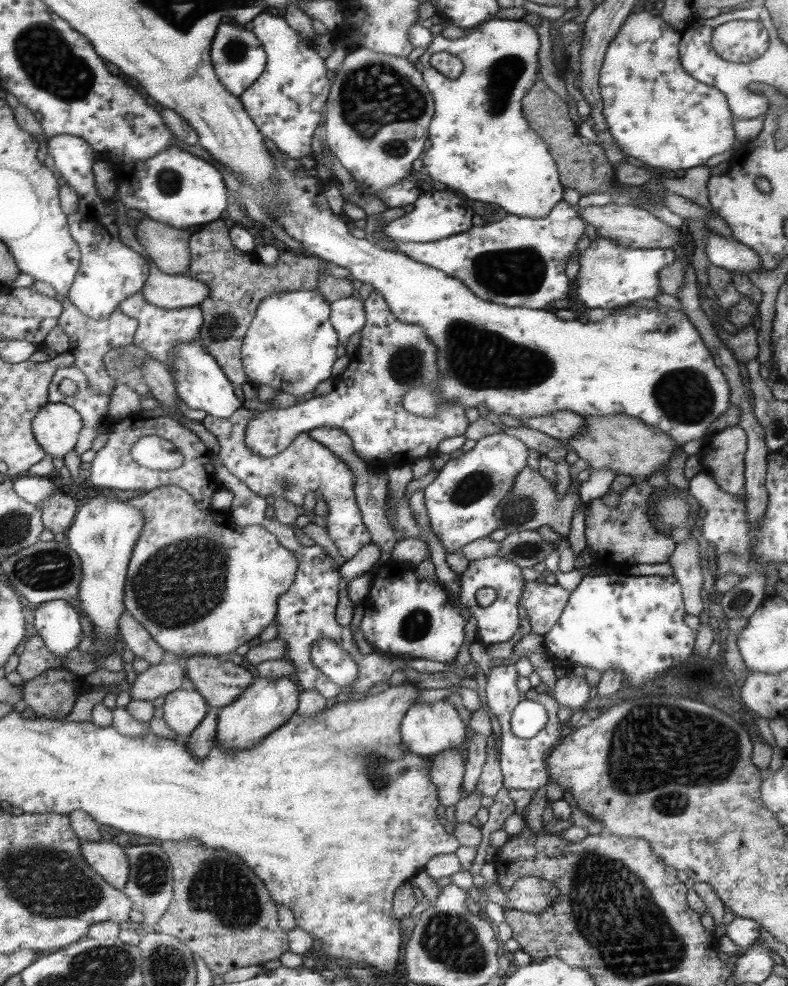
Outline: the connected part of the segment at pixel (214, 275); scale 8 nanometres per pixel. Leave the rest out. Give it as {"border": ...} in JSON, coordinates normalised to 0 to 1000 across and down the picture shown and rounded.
{"border":[[[286,222],[274,223],[264,228],[259,228],[254,235],[246,236],[241,243],[241,255],[242,271],[236,279],[246,284],[258,286],[264,290],[266,295],[264,302],[251,308],[258,314],[258,334],[253,339],[250,347],[263,352],[263,355],[266,355],[266,358],[275,364],[288,382],[299,389],[310,389],[313,386],[313,378],[308,372],[306,349],[313,341],[319,327],[324,325],[324,318],[326,317],[330,305],[348,297],[401,294],[405,289],[406,279],[411,279],[411,277],[416,277],[416,279],[424,282],[447,284],[447,279],[444,279],[444,275],[440,273],[404,261],[387,261],[385,258],[378,258],[373,255],[357,256],[350,269],[335,268],[335,266],[325,264],[325,262],[320,264],[317,260],[308,258],[308,255],[305,255],[297,247],[292,247]]]}

